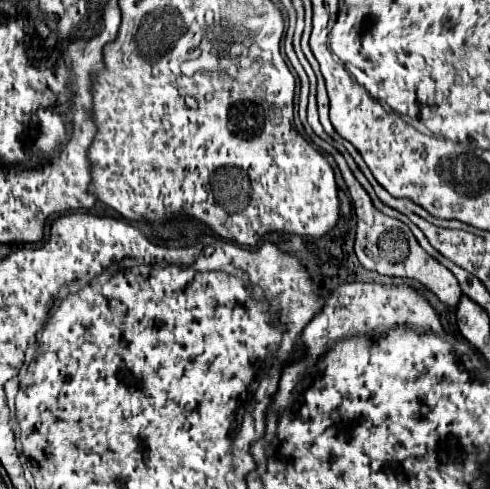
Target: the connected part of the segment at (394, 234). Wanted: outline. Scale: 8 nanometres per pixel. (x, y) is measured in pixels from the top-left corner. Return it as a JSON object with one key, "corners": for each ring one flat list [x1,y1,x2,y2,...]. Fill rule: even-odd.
{"corners":[[341,170,343,180,349,188,349,194,353,198,353,206,355,206,355,214,357,214,357,236,355,236,355,254,361,262,363,268,367,270,375,270,381,276,397,276,397,278,411,278,421,282,429,292,433,292,445,306,449,308,457,308,459,300,461,300,461,288,457,278,445,268,441,266,435,258,431,258,415,240,415,236,411,234,411,230,395,220,385,216,383,212,379,212,369,194,363,190,363,186,355,180,355,176,351,174,351,170]]}

